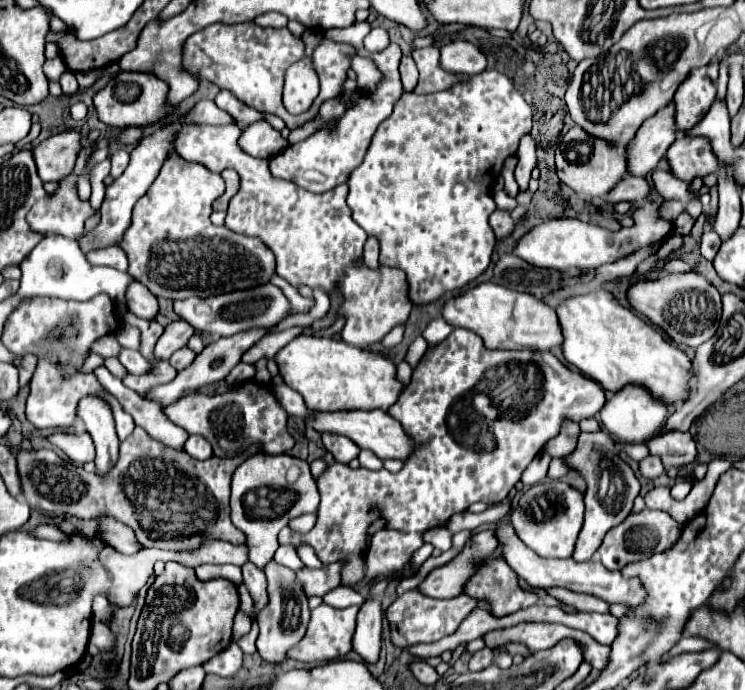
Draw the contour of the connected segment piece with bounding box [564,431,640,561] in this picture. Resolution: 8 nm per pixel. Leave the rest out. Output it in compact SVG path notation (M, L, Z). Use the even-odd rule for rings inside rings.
M596 431L596 433L580 433L578 435L578 445L576 449L564 457L564 463L568 465L568 469L578 471L580 477L586 481L586 493L584 493L584 503L586 503L586 517L584 517L584 527L578 535L576 541L576 549L574 549L574 559L576 561L588 561L592 559L594 551L600 547L604 535L614 527L620 525L630 509L632 503L636 499L636 495L640 493L640 481L636 479L632 467L622 461L618 457L616 451L616 441L604 433L604 431Z

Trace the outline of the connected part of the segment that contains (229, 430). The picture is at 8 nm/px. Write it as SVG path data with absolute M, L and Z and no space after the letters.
M246 381L224 395L188 395L174 405L168 405L166 415L190 435L196 433L206 437L212 445L214 457L236 457L236 453L244 453L250 445L260 445L260 453L280 455L294 445L294 439L286 429L286 411L278 405L270 387L256 381Z

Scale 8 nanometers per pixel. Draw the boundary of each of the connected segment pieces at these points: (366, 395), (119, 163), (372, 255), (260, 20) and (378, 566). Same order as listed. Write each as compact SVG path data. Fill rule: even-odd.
M298 335L286 347L282 347L274 361L278 363L278 371L282 381L298 391L304 397L304 403L312 411L340 411L340 409L384 409L388 411L398 395L402 393L402 383L396 379L396 367L390 359L374 351L362 351L334 337L314 337L314 335Z
M126 151L114 153L114 155L110 157L110 161L112 161L112 171L110 171L110 175L112 175L112 177L120 177L120 175L124 173L126 165L128 165L128 159L130 159L130 155L128 155Z
M368 237L368 241L364 243L364 261L370 263L370 269L378 267L378 255L380 255L380 245L376 237Z
M266 13L266 15L256 17L254 21L262 27L286 27L286 23L288 23L288 19L280 13Z
M378 531L372 537L366 577L358 585L372 585L378 577L388 577L390 573L402 571L418 547L422 547L422 535L418 533Z

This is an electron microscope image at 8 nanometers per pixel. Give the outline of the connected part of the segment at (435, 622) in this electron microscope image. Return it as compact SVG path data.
M418 589L406 591L400 595L388 609L386 617L390 623L390 641L394 647L406 649L418 643L434 643L456 631L460 621L476 607L472 597L454 597L454 599L439 600L424 597Z

